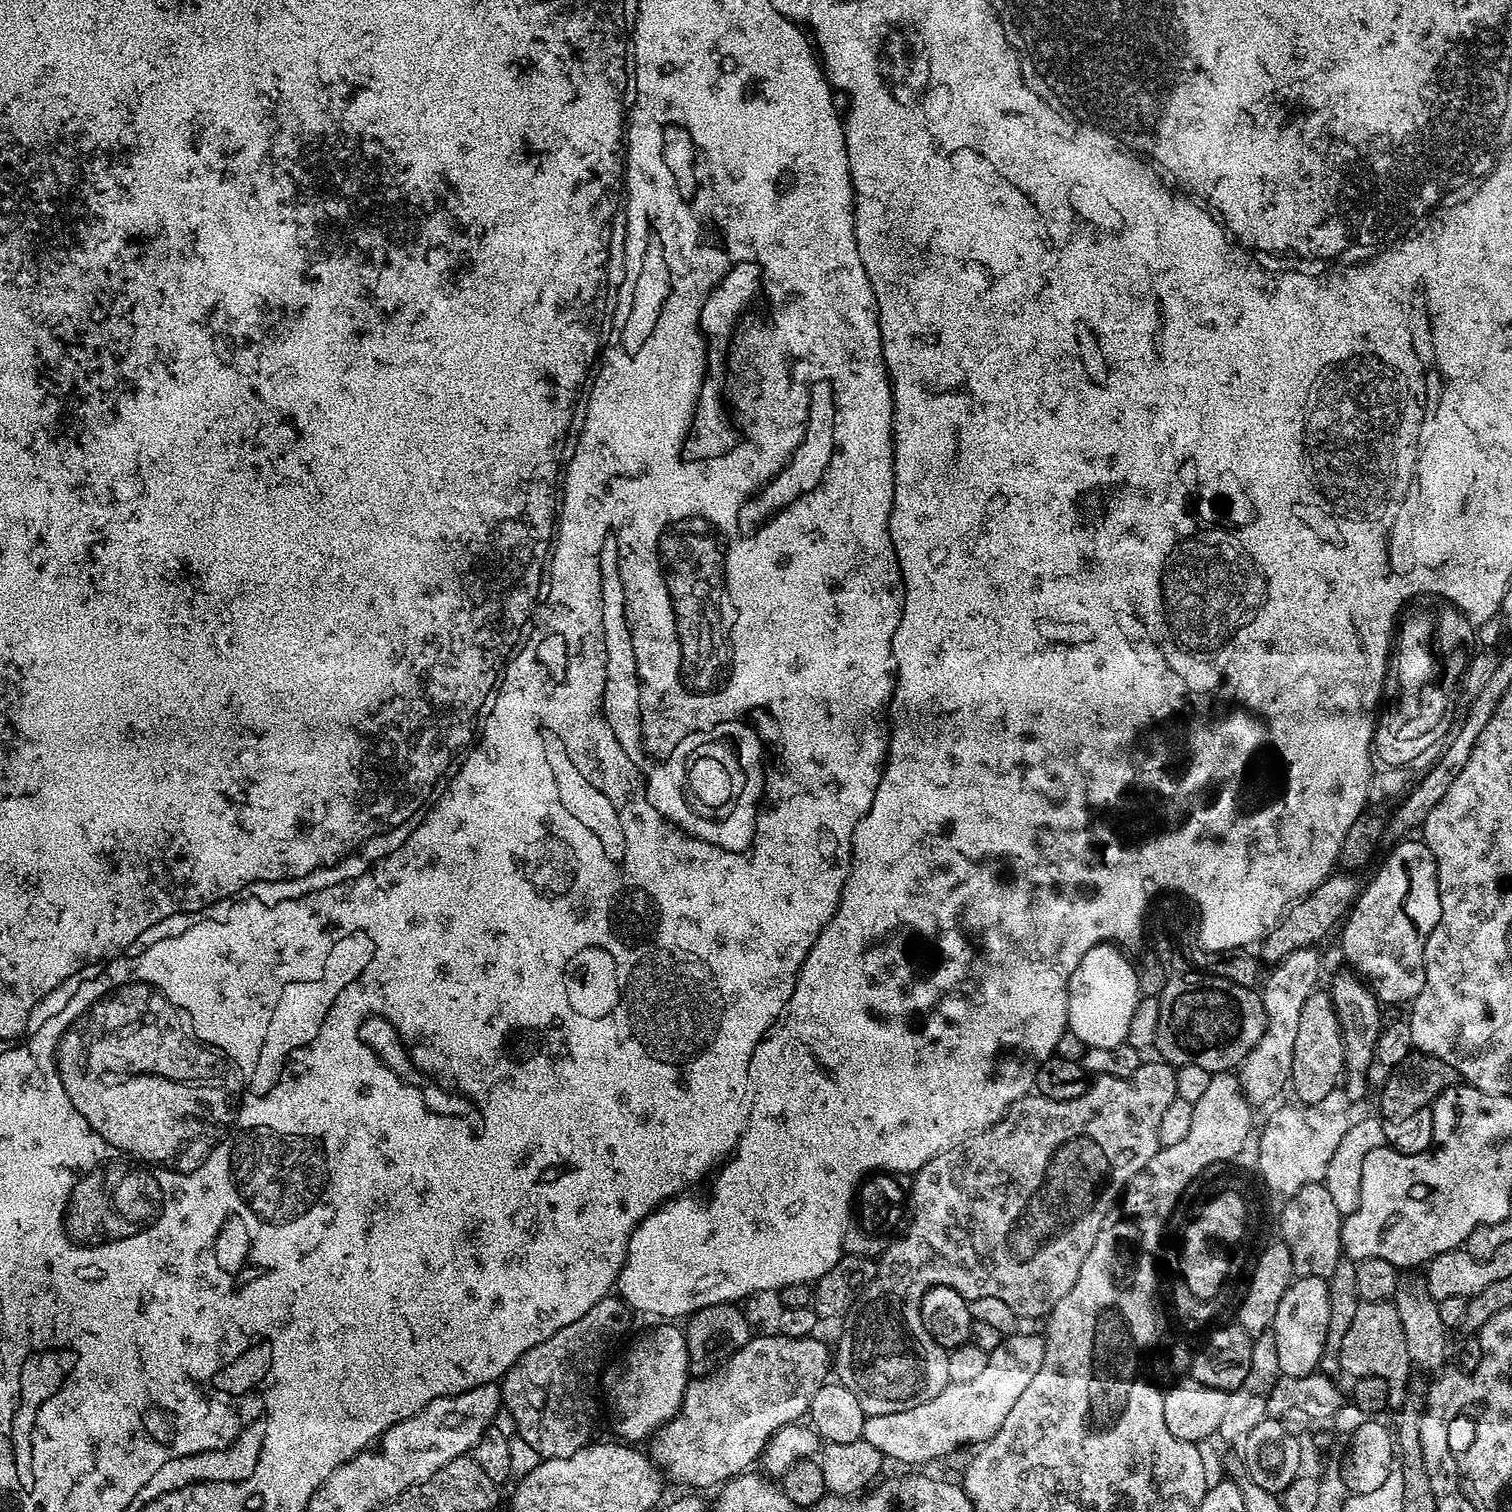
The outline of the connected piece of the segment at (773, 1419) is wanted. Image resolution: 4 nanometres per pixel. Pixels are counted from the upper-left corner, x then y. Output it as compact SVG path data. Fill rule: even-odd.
M760 1334L753 1335L751 1340L746 1341L743 1346L736 1351L733 1356L729 1356L727 1360L723 1361L715 1370L709 1371L704 1374L701 1380L693 1379L689 1383L688 1389L684 1392L684 1397L680 1403L680 1408L676 1411L675 1416L671 1416L665 1424L660 1425L650 1437L650 1455L653 1464L660 1469L661 1473L673 1476L680 1484L689 1484L689 1489L700 1490L696 1488L708 1488L719 1486L726 1480L732 1479L733 1476L739 1476L742 1472L747 1472L753 1467L752 1464L761 1459L764 1454L765 1448L768 1447L772 1436L780 1428L784 1428L787 1424L797 1423L808 1411L810 1402L814 1398L814 1394L818 1394L818 1390L830 1376L830 1348L823 1344L822 1341L816 1340L817 1338L786 1338L779 1334L771 1334L772 1336L760 1336Z

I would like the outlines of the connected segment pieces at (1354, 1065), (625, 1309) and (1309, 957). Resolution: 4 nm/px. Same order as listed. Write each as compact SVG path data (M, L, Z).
M1351 971L1348 972L1342 973L1333 982L1332 988L1330 987L1330 995L1334 1010L1338 1014L1340 1033L1344 1039L1346 1084L1348 1080L1346 1092L1349 1097L1357 1098L1356 1096L1362 1095L1368 1088L1368 1067L1373 1067L1376 1059L1376 1043L1382 1027L1382 1019L1380 1020L1382 1005L1376 999L1376 993L1372 991L1367 983L1361 982Z
M609 1294L603 1296L598 1303L590 1306L578 1322L570 1322L570 1326L562 1326L558 1334L546 1338L538 1346L526 1350L518 1362L499 1381L502 1408L510 1419L516 1423L515 1435L521 1436L541 1458L553 1460L572 1456L580 1448L585 1448L593 1439L592 1431L596 1428L596 1383L600 1380L600 1367L604 1364L604 1355L608 1347L619 1336L628 1332L628 1323L631 1322L633 1313L619 1295Z
M1315 947L1294 950L1286 959L1279 961L1272 973L1267 973L1262 984L1260 1001L1264 1003L1266 1026L1262 1038L1246 1054L1238 1066L1240 1088L1249 1104L1259 1106L1268 1104L1289 1083L1294 1058L1294 1042L1298 1035L1298 1022L1302 1015L1302 1006L1312 992L1317 991L1316 979L1320 976L1320 956Z

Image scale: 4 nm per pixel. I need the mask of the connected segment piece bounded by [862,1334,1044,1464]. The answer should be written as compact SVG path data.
M1020 1335L1001 1339L1000 1345L989 1352L979 1378L961 1384L949 1382L938 1398L930 1398L930 1402L922 1402L922 1406L914 1406L905 1412L867 1417L862 1438L879 1450L881 1457L888 1459L889 1456L904 1464L924 1464L927 1460L936 1460L954 1451L959 1444L983 1444L999 1430L1002 1422L1006 1422L1010 1406L1018 1402L1026 1386L1030 1386L1034 1374L1038 1374L1038 1366L1042 1366L1043 1335Z

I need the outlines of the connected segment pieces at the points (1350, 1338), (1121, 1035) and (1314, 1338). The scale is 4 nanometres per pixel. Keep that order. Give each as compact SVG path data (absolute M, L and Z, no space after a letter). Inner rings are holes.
M1386 1300L1361 1302L1354 1314L1354 1322L1350 1322L1346 1330L1346 1338L1342 1338L1340 1372L1349 1372L1352 1378L1377 1376L1385 1380L1390 1390L1389 1409L1396 1410L1403 1402L1407 1378L1413 1369L1412 1359L1406 1350L1406 1334L1402 1332L1402 1318L1398 1318L1395 1303Z
M1110 942L1096 944L1083 955L1082 962L1074 970L1068 983L1068 1029L1076 1034L1087 1047L1110 1049L1125 1043L1128 1038L1130 1021L1142 995L1137 967Z
M1322 1278L1293 1279L1292 1285L1278 1302L1278 1314L1270 1329L1278 1345L1278 1366L1281 1376L1305 1376L1317 1371L1324 1357L1326 1330L1330 1330L1330 1294L1328 1281Z

